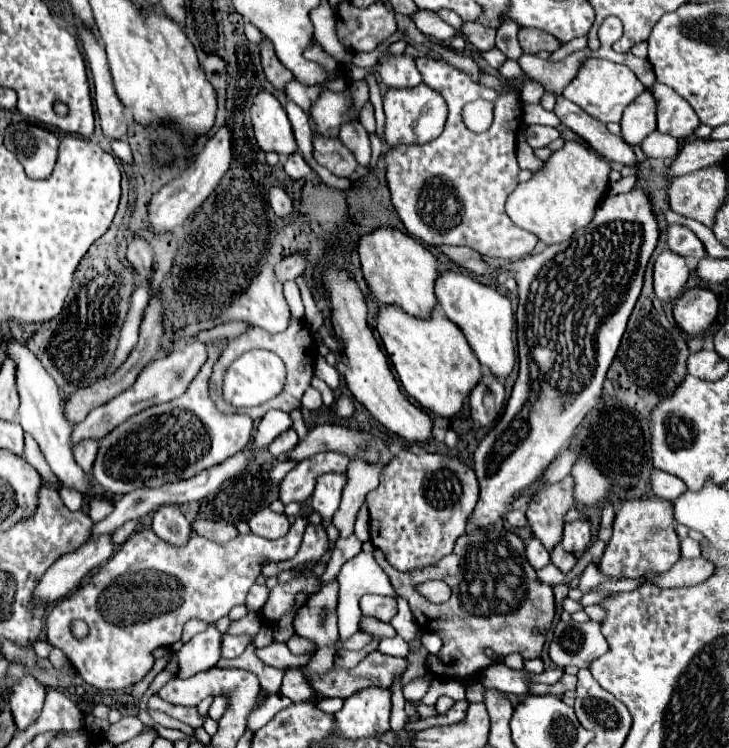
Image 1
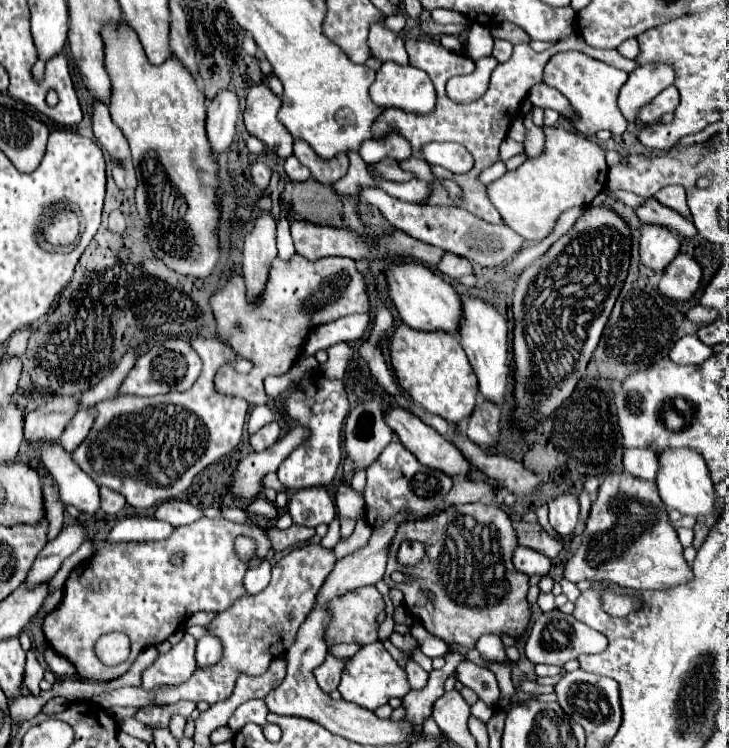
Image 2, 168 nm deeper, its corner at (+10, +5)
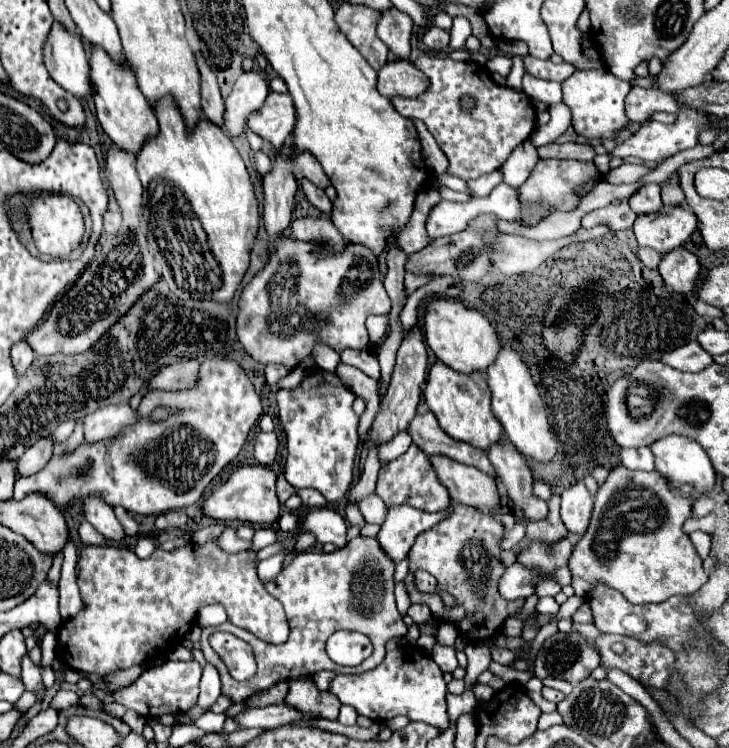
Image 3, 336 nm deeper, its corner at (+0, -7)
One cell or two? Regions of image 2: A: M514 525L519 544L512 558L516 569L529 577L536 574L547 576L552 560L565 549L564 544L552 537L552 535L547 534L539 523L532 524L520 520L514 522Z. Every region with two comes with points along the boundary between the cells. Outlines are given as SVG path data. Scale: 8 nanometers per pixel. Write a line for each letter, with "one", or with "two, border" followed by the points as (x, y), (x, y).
A: two, border (519, 545), (530, 547), (552, 559)

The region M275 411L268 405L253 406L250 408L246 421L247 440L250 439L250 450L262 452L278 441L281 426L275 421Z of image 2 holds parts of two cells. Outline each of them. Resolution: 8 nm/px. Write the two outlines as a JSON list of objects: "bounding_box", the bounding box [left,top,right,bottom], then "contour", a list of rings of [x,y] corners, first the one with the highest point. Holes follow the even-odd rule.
[{"bounding_box":[246,405,275,434],"contour":[[[268,405],[253,406],[247,417],[246,434],[256,434],[265,424],[275,422],[275,416],[275,411],[271,410]]]},{"bounding_box":[247,421,281,452],"contour":[[[275,421],[262,426],[256,434],[248,435],[247,440],[250,439],[250,444],[252,444],[252,447],[249,447],[250,450],[262,452],[266,448],[271,447],[281,437],[281,428],[279,422]]]}]

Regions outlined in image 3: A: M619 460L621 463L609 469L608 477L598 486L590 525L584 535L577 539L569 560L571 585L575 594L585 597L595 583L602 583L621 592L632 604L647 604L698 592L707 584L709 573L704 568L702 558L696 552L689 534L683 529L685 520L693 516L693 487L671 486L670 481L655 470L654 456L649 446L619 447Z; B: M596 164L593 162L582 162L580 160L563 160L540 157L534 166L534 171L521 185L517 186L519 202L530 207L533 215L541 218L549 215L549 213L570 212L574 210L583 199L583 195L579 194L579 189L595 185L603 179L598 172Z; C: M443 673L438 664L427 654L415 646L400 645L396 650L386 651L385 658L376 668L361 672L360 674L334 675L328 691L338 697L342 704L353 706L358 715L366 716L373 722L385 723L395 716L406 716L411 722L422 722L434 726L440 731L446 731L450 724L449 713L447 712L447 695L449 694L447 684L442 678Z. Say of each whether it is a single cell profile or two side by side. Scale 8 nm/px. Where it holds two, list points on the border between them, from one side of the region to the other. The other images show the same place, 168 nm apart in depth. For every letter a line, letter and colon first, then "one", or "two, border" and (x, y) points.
A: two, border (621, 464), (630, 469), (647, 471), (654, 469)
B: one
C: one

